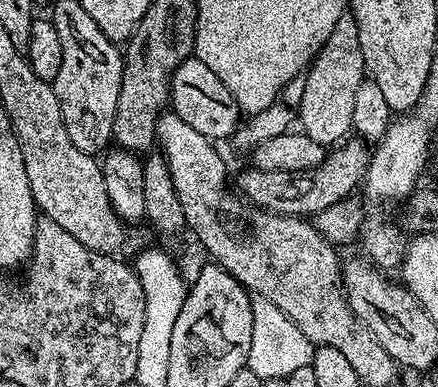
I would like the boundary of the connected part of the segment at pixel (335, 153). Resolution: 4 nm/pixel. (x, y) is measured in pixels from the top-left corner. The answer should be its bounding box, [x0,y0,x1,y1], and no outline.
[237,136,372,216]

